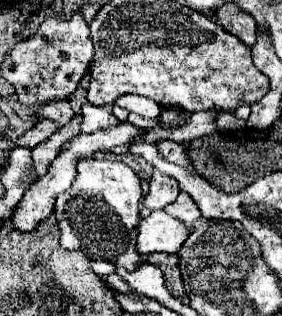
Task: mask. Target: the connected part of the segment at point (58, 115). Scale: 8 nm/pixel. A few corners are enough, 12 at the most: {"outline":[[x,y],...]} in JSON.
{"outline":[[51,101],[39,107],[41,119],[63,127],[75,113],[69,101]]}

